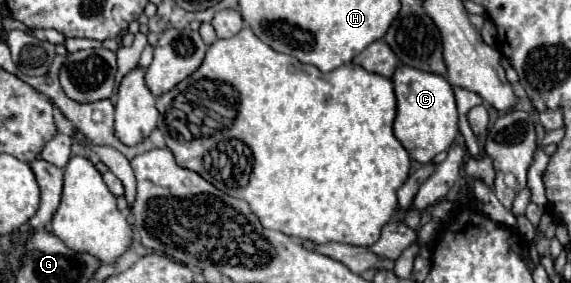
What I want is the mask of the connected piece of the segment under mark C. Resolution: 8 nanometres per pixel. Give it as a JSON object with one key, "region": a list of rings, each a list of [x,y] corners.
{"region":[[[406,65],[396,69],[392,81],[398,99],[394,135],[412,159],[416,159],[418,163],[430,163],[432,157],[446,151],[458,135],[458,109],[452,85],[442,75],[420,71]]]}

